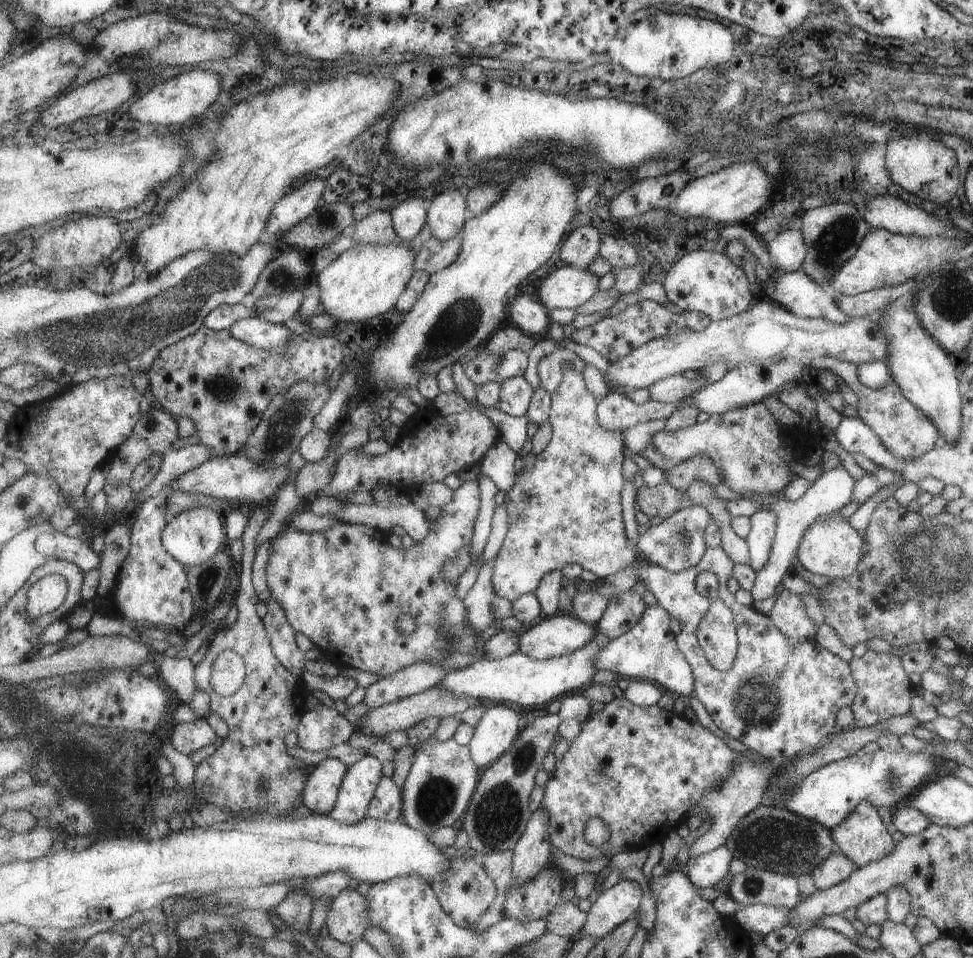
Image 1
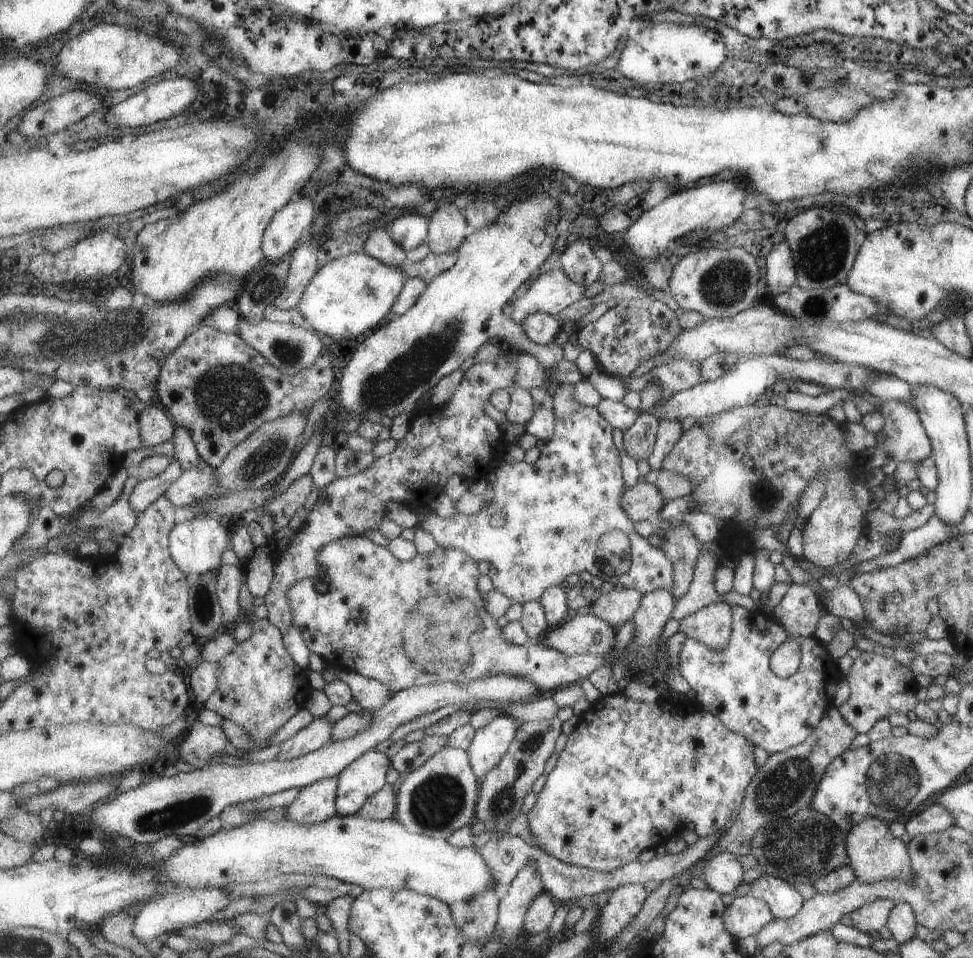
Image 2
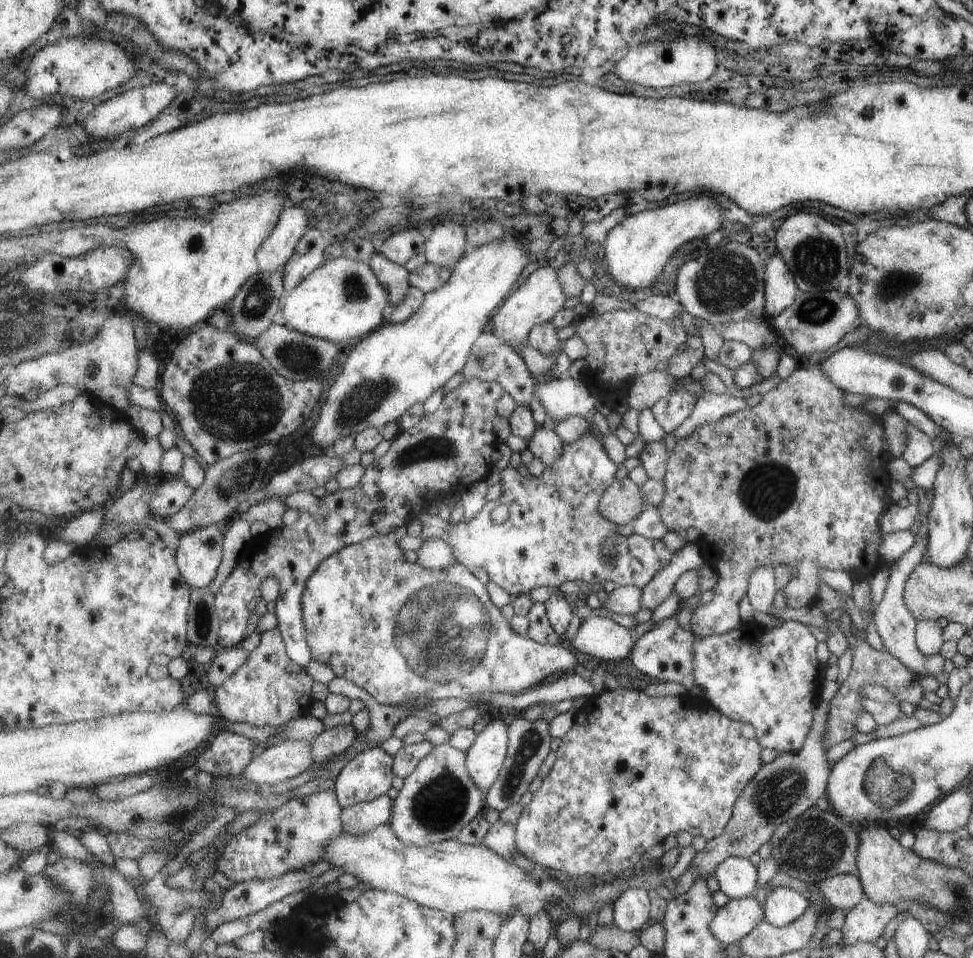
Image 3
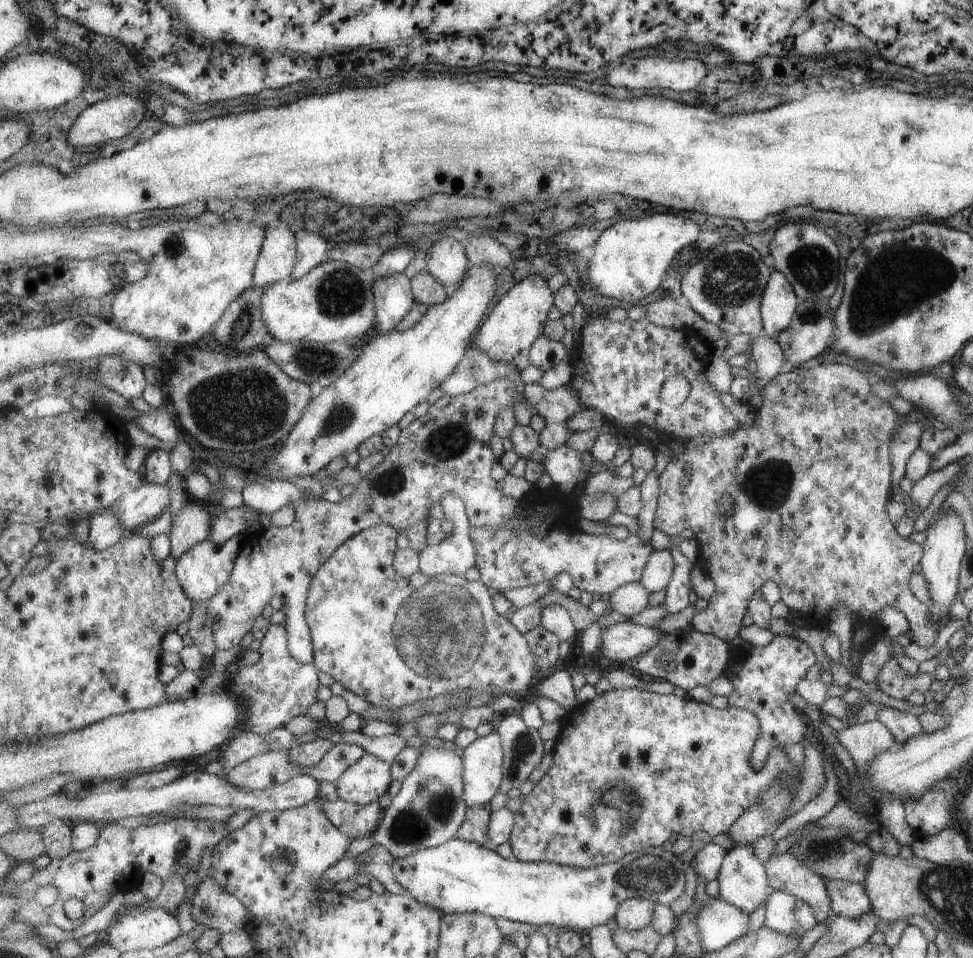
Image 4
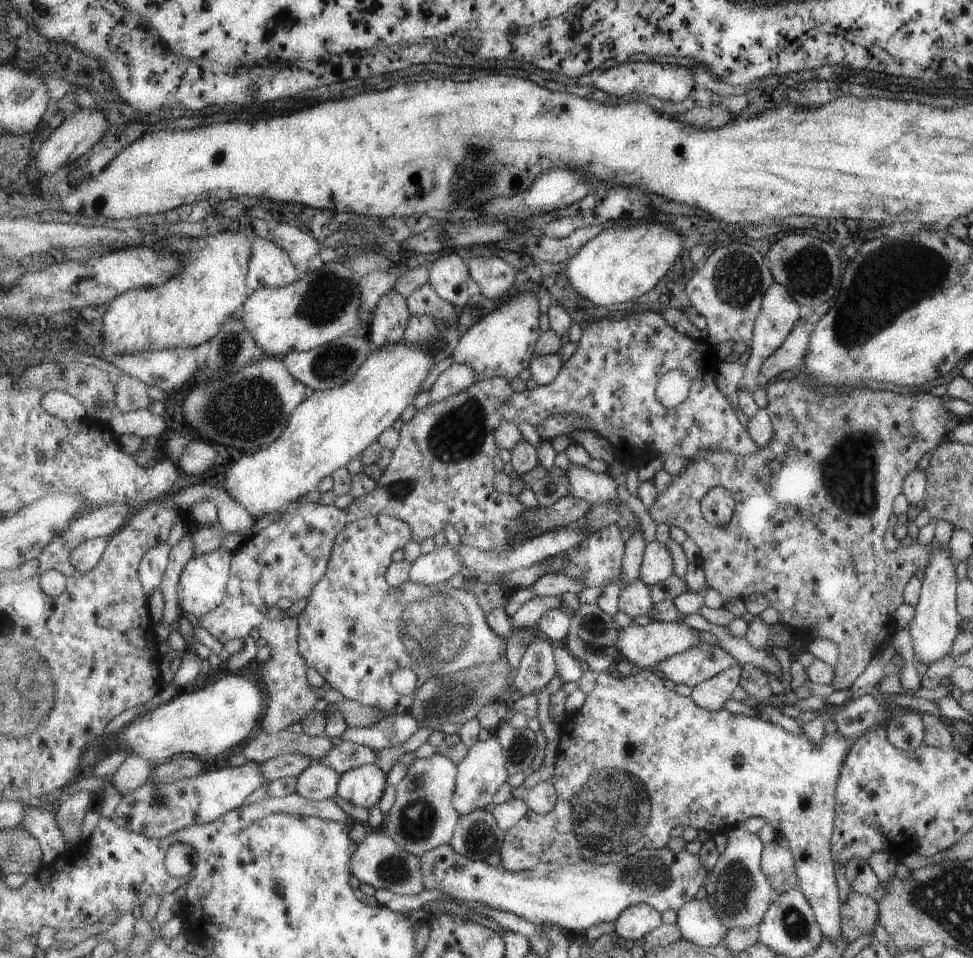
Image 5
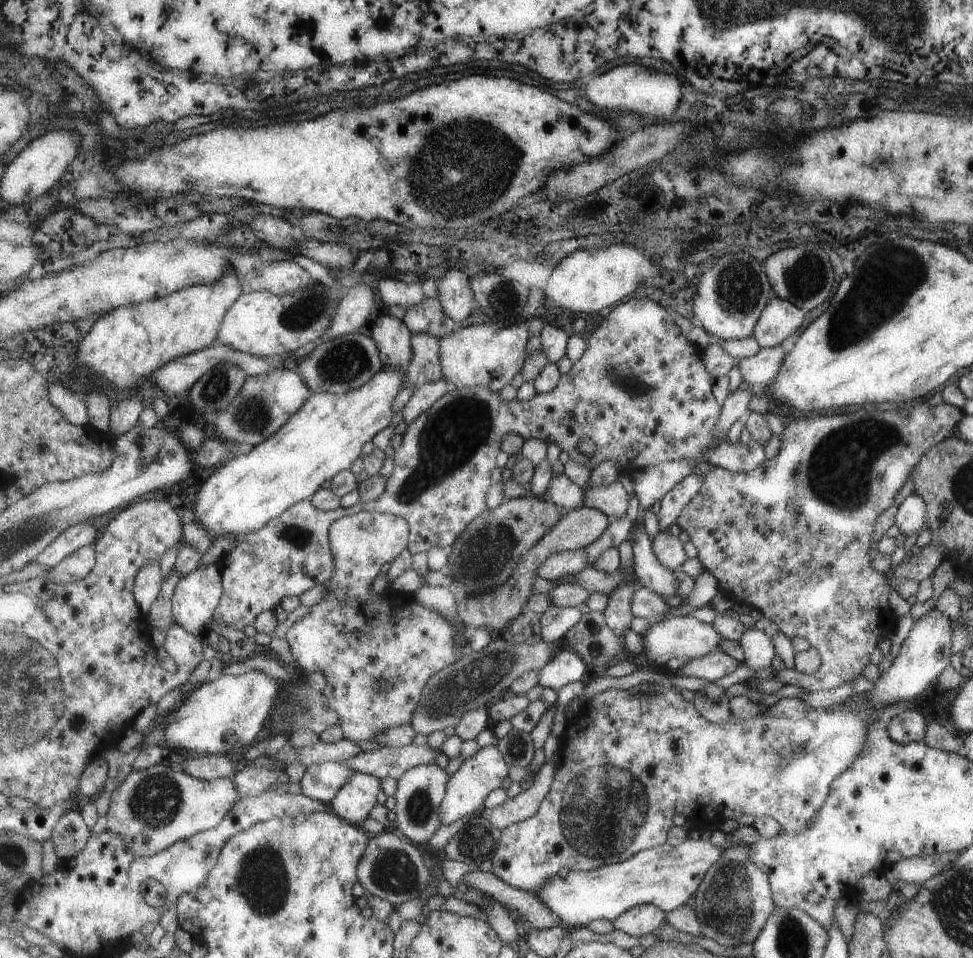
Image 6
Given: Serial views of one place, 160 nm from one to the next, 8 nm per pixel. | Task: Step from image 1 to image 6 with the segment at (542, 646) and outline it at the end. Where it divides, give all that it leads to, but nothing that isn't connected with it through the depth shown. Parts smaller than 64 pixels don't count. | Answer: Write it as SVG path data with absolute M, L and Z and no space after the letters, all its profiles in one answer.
M691 616L673 617L669 620L651 624L641 637L644 640L644 651L641 653L659 666L667 666L668 662L674 658L685 657L690 661L705 656L713 650L718 650L718 644L723 638L711 624L696 620Z

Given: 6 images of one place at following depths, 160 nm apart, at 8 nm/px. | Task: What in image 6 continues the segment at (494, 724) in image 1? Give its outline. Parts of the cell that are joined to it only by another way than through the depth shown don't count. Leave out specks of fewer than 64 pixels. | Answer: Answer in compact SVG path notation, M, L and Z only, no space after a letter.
M491 744L486 747L480 747L474 755L465 759L460 768L456 770L448 782L448 792L445 795L441 805L441 818L444 824L451 824L463 816L473 814L475 810L483 807L483 802L487 800L487 796L495 790L503 786L507 774L509 774L509 765L505 755L497 744Z

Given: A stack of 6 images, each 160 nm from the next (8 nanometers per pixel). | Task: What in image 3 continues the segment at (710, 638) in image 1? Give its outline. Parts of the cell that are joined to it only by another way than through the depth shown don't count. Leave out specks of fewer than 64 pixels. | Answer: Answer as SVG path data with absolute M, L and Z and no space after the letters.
M809 366L807 369L799 368L794 370L790 376L781 380L778 386L761 395L760 402L752 408L746 408L737 412L732 412L721 418L720 421L700 426L682 441L679 441L672 450L668 460L668 471L666 472L666 495L660 504L660 513L664 523L670 531L677 532L680 529L699 528L704 532L707 540L723 540L723 544L715 544L713 550L717 552L715 560L715 572L719 579L713 586L714 597L706 605L699 605L693 611L690 619L691 630L699 637L710 637L713 635L722 635L743 622L739 614L739 602L741 598L748 594L749 577L753 569L759 565L771 565L773 568L781 564L787 564L790 568L790 579L782 589L786 598L786 606L789 608L803 608L809 604L809 600L816 596L816 590L819 584L817 570L827 568L829 570L844 570L852 577L859 578L870 577L878 568L890 566L877 552L878 544L881 542L879 534L879 512L885 510L885 500L887 500L887 486L889 486L889 477L885 470L885 460L890 460L890 454L879 448L879 430L881 426L866 413L861 406L855 408L845 408L841 404L841 395L847 393L837 388L828 378L817 368Z

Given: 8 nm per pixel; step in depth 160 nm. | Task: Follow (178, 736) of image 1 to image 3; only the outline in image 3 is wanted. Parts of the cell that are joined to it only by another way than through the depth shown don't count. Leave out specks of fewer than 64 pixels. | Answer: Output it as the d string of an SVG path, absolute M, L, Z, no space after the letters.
M224 729L219 730L197 757L197 765L200 770L212 776L215 774L215 776L239 777L251 764L251 750L255 746L253 740L243 735Z

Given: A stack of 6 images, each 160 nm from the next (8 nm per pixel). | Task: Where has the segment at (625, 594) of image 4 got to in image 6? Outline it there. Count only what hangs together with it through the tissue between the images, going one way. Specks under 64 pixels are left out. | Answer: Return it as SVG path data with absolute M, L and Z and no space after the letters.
M641 587L634 594L632 611L635 616L647 619L651 624L659 623L672 608L675 601L663 598L650 588Z

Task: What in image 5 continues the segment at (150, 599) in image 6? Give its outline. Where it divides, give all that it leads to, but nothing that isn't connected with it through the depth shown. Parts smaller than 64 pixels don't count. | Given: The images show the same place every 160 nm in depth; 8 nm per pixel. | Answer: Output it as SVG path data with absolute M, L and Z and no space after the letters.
M167 542L154 547L145 554L140 565L139 578L149 598L156 588L160 588L165 577L172 547Z

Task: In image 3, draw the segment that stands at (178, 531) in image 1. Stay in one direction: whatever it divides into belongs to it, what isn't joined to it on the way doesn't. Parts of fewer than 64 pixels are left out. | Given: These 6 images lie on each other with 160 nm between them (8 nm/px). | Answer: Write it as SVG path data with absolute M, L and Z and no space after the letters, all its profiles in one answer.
M226 526L197 527L181 534L176 551L177 564L191 587L210 585L224 561Z

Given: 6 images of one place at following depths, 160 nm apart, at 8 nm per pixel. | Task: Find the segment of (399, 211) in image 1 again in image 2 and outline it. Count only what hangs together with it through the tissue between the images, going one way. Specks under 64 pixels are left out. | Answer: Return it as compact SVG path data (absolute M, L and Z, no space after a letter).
M411 212L398 216L389 227L389 232L398 245L407 252L428 240L430 221L419 213Z

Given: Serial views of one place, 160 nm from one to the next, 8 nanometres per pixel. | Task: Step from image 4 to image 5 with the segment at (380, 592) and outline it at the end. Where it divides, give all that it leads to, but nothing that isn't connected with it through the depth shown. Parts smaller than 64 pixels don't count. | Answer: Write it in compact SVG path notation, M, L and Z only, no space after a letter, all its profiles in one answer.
M387 515L369 516L345 526L332 549L327 574L315 586L309 604L295 618L300 627L299 652L308 666L315 668L327 684L339 690L346 699L379 708L389 715L409 713L413 702L413 696L402 696L391 685L391 676L399 668L413 668L419 678L418 688L422 688L433 678L443 678L445 674L479 664L495 664L507 658L507 639L493 632L475 594L463 590L463 587L451 588L446 583L421 586L408 581L398 587L389 582L389 570L394 567L393 554L404 549L411 540L411 526Z

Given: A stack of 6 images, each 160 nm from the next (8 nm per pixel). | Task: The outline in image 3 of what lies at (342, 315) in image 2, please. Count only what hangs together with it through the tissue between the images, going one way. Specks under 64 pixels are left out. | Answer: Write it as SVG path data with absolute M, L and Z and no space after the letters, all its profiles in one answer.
M349 257L327 259L316 268L291 294L285 298L280 320L287 326L308 335L340 344L347 340L361 340L361 336L372 333L388 316L390 294L388 288L377 278L376 272L367 261L358 261Z

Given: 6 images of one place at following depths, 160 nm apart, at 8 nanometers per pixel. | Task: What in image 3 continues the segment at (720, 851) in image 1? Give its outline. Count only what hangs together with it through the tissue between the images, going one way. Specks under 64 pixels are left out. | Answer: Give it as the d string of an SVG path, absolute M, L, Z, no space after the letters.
M730 856L716 869L720 890L730 899L753 895L756 868L747 857Z

